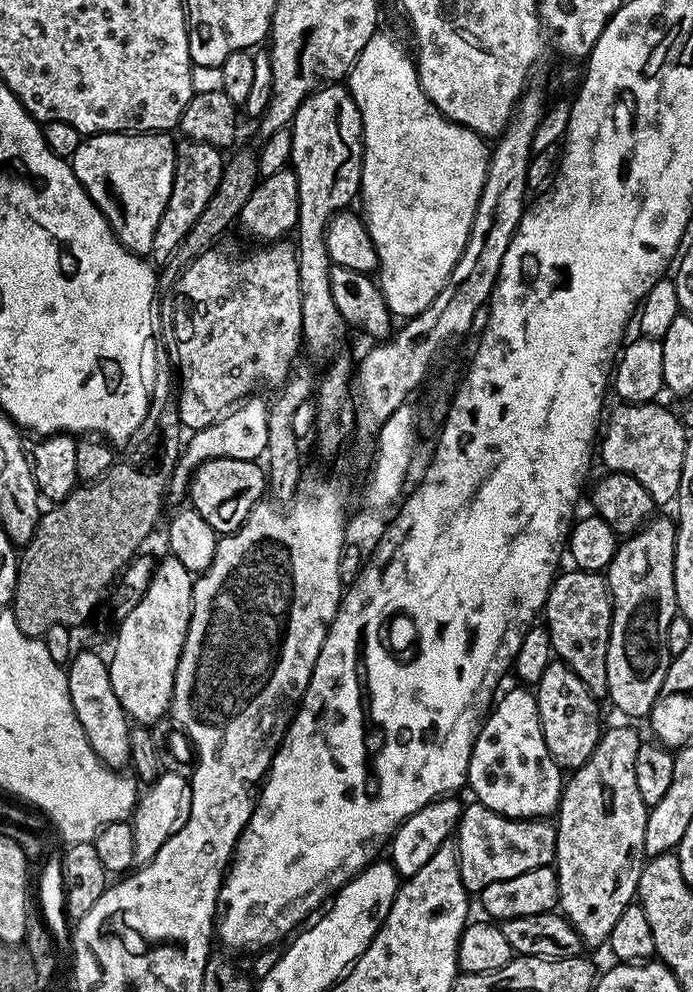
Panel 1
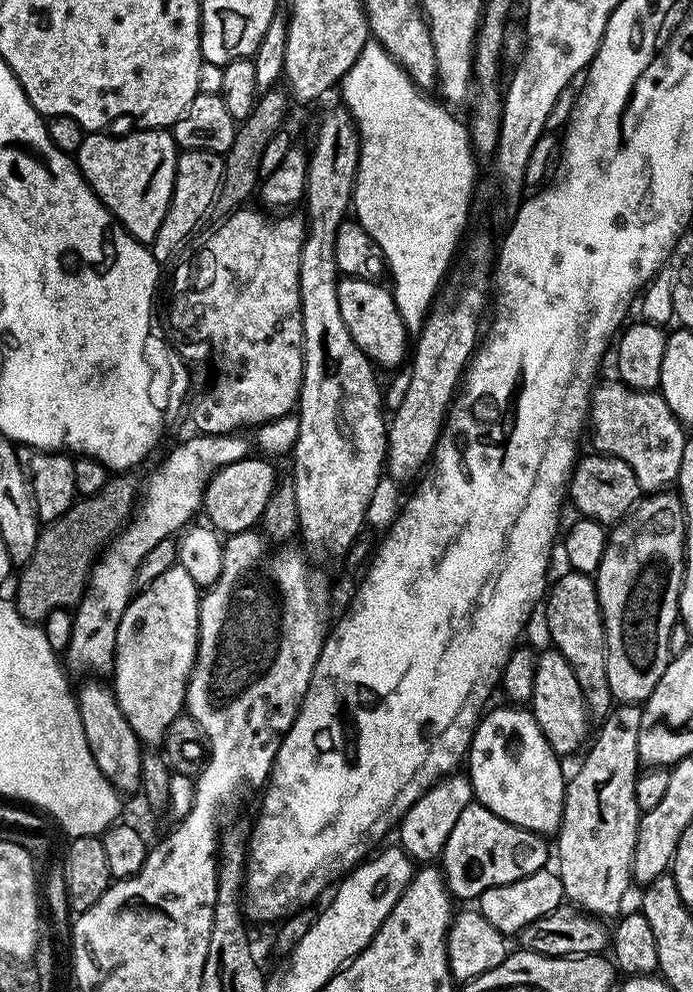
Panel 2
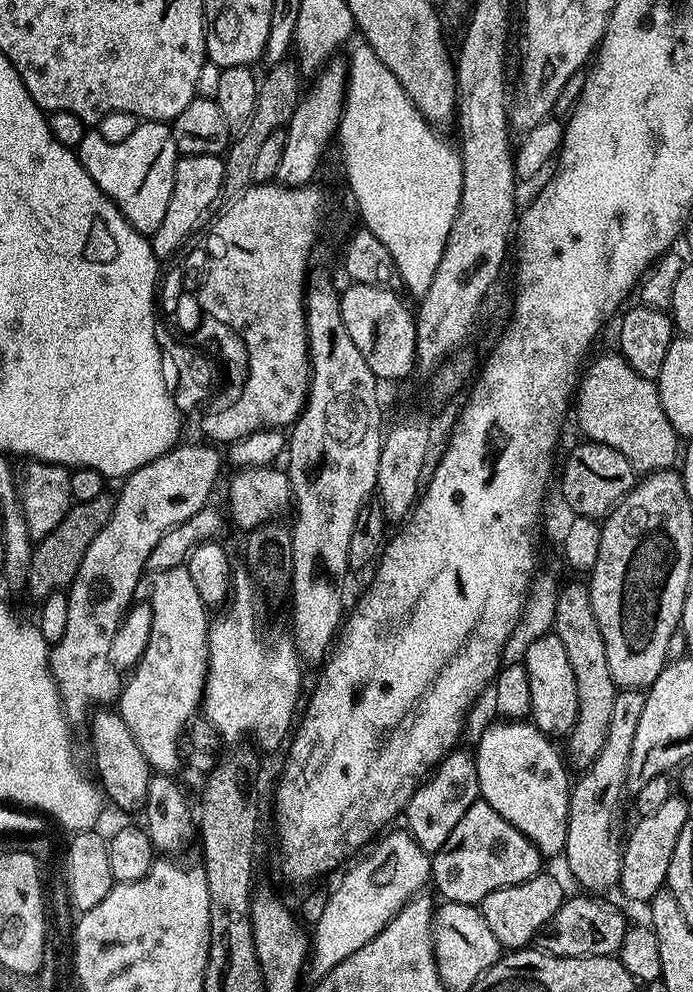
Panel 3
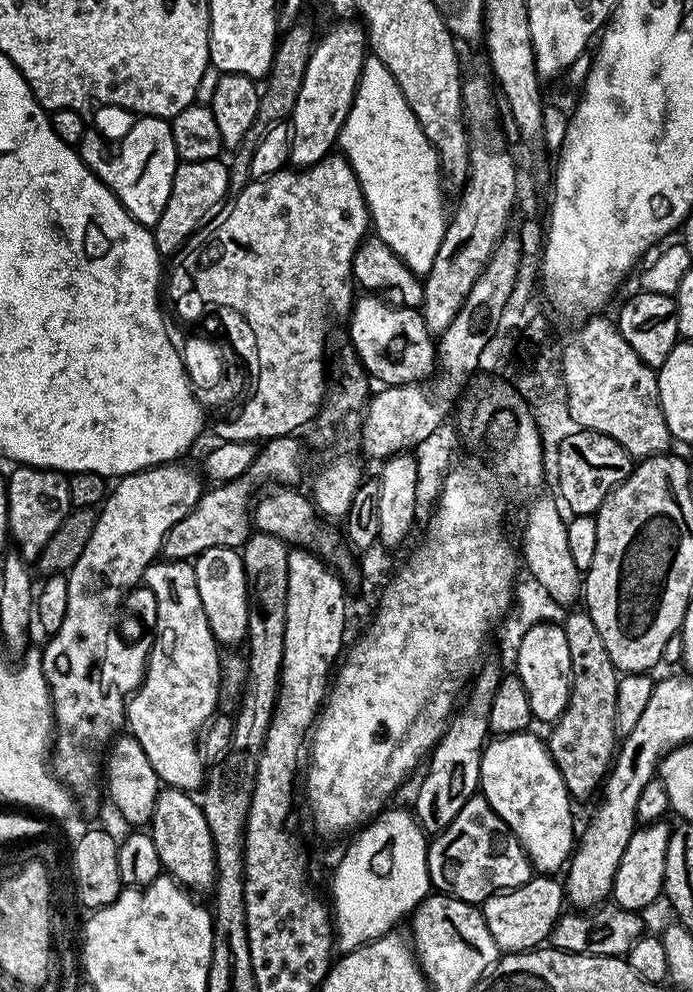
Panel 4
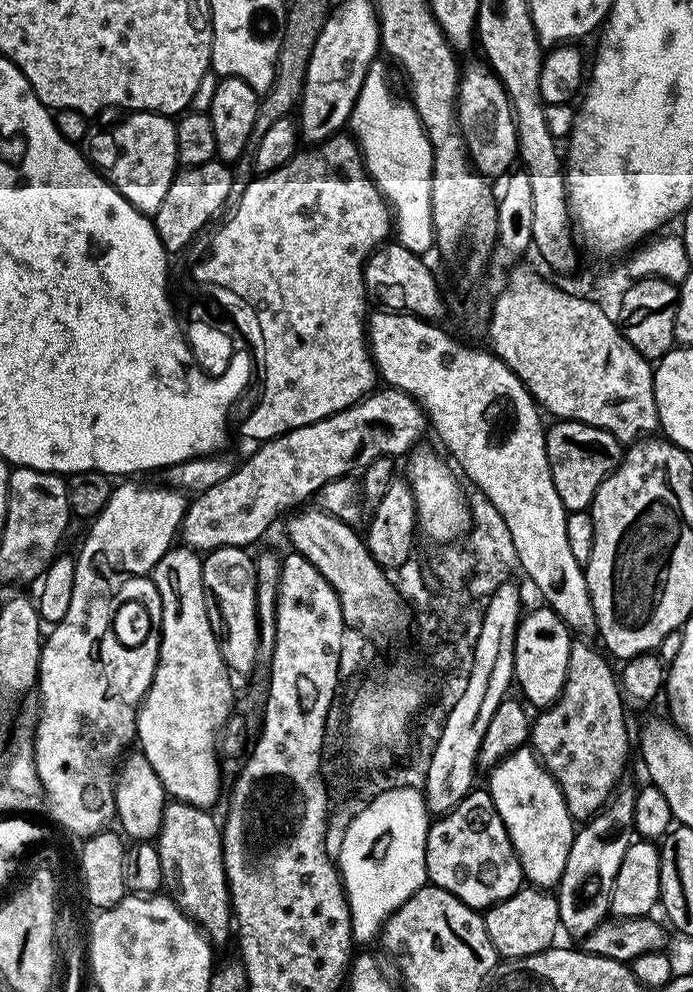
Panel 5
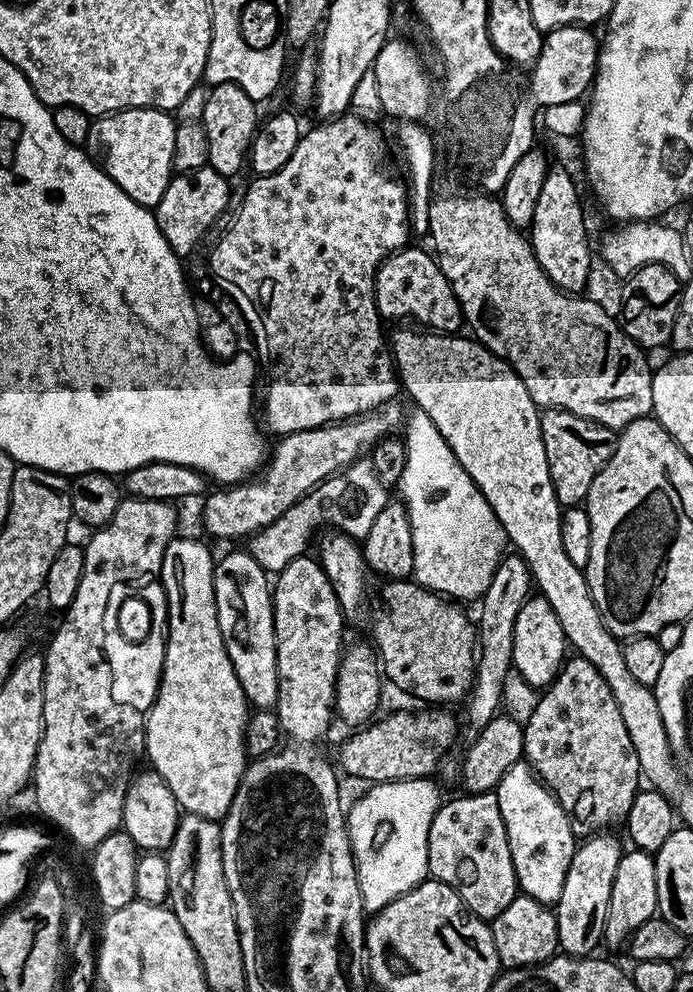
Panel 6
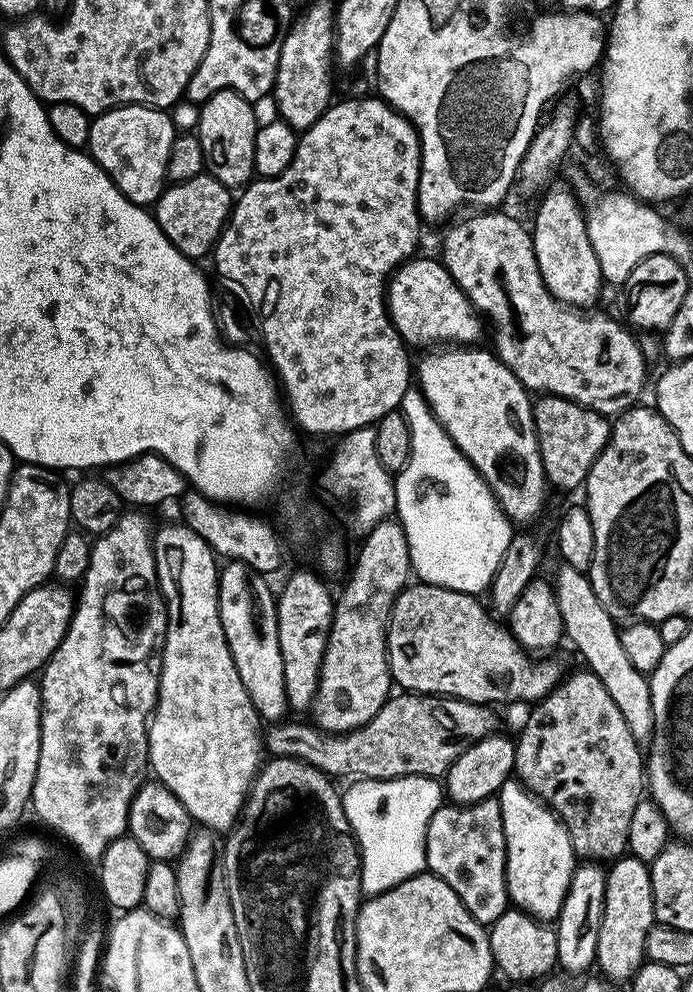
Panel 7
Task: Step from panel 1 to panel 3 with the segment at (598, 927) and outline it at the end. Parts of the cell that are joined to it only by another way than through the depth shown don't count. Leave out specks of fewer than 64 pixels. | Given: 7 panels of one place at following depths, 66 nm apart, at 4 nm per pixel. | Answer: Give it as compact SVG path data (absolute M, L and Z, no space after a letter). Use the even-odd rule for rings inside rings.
M621 688L614 698L614 710L610 714L610 726L606 730L606 742L602 742L602 750L598 750L598 758L589 768L579 773L580 781L571 785L568 794L568 829L562 860L568 863L568 872L581 884L588 894L604 894L608 887L615 885L620 879L620 858L622 855L622 832L616 825L616 815L620 812L620 795L625 795L628 781L630 750L634 746L634 733L638 730L638 722L642 718L642 709L646 706L646 695L638 688Z

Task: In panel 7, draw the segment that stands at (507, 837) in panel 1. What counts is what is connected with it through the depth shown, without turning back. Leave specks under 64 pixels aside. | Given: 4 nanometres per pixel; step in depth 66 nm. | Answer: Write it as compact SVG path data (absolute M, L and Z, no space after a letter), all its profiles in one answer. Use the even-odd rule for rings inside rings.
M493 798L463 806L441 806L428 823L426 858L427 871L442 878L442 882L446 882L446 886L450 886L454 894L458 894L462 906L470 910L470 914L479 924L491 926L510 907L506 890L506 838L502 830L499 799Z

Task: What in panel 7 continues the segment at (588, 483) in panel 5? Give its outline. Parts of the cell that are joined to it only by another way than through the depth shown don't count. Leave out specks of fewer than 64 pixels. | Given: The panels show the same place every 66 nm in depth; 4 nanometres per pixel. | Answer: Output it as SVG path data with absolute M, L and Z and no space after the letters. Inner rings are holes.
M547 394L541 395L533 403L532 417L538 450L542 454L544 474L549 485L553 489L561 488L564 492L571 488L579 489L587 480L598 454L602 454L606 446L610 431L609 421L594 410L584 408L572 400Z

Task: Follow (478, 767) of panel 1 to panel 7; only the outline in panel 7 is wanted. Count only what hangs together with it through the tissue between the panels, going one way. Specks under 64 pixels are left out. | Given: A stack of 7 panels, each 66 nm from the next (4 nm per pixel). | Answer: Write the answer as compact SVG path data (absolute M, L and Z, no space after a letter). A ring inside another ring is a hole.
M509 778L499 790L502 830L506 838L506 890L508 899L535 920L555 921L562 910L578 857L564 822L544 801L532 795L519 780Z

